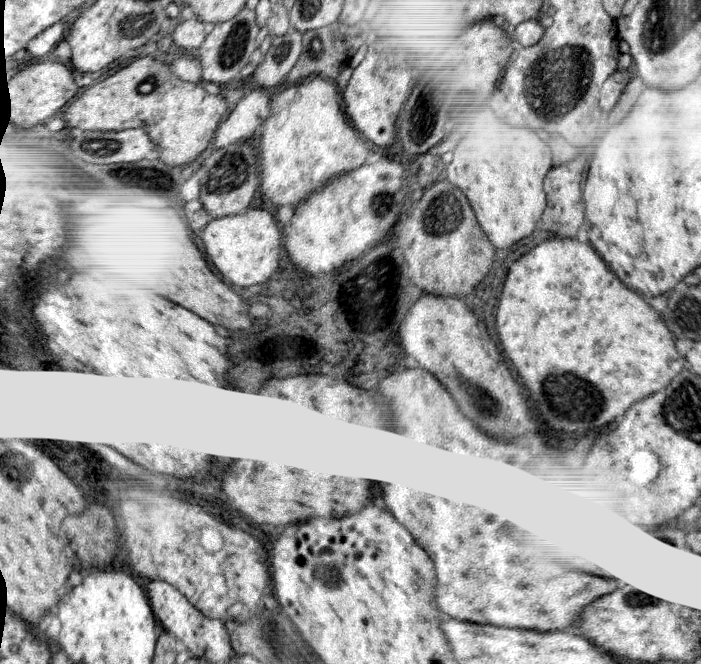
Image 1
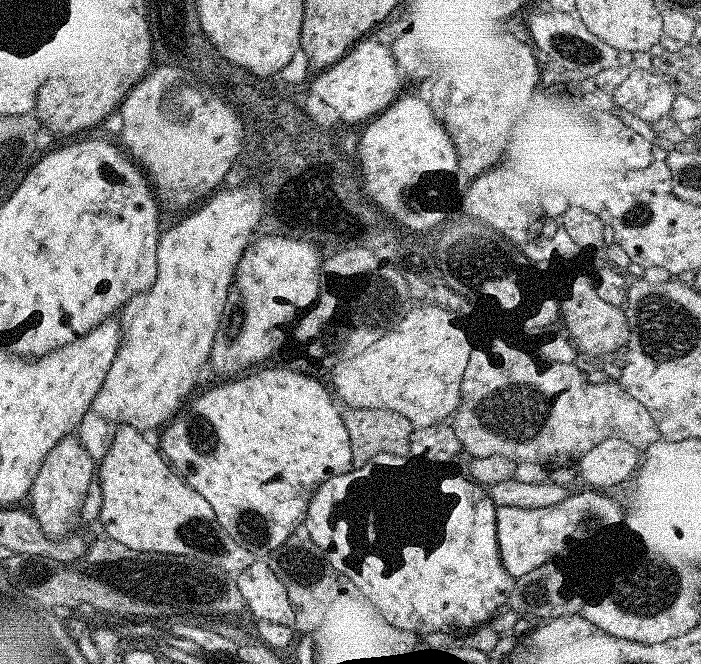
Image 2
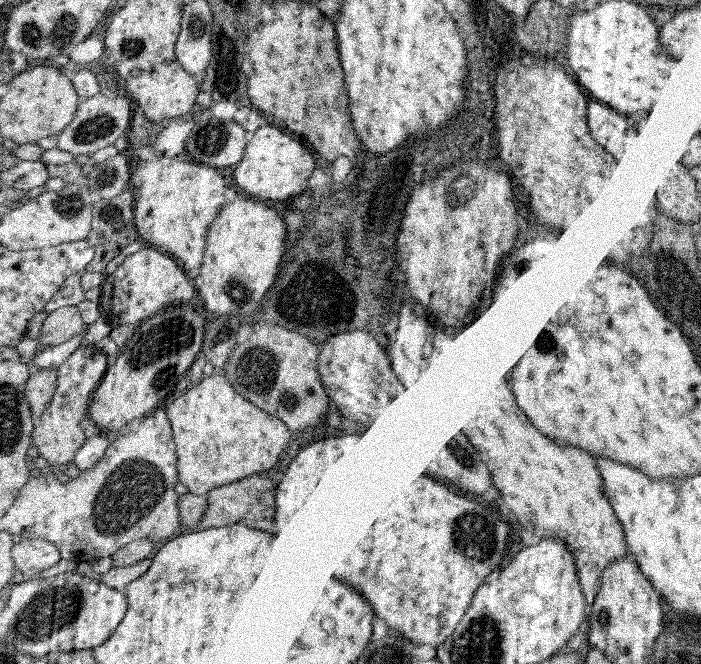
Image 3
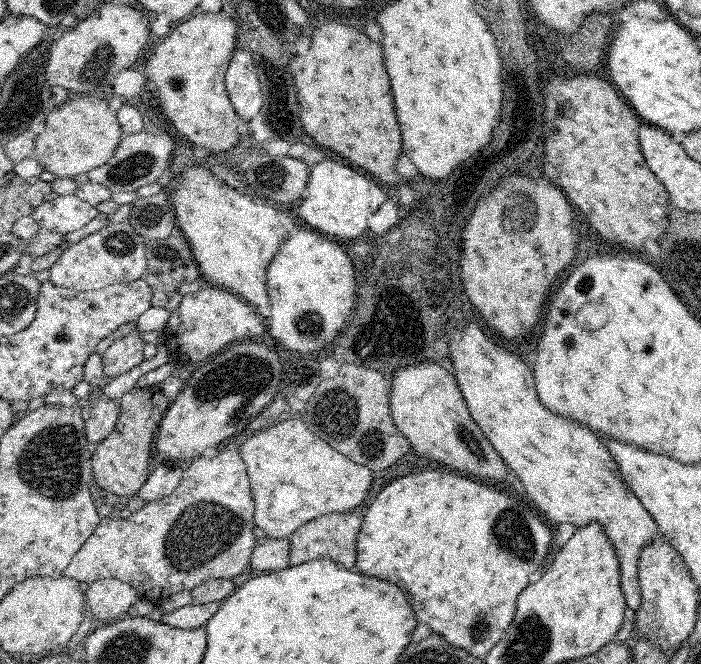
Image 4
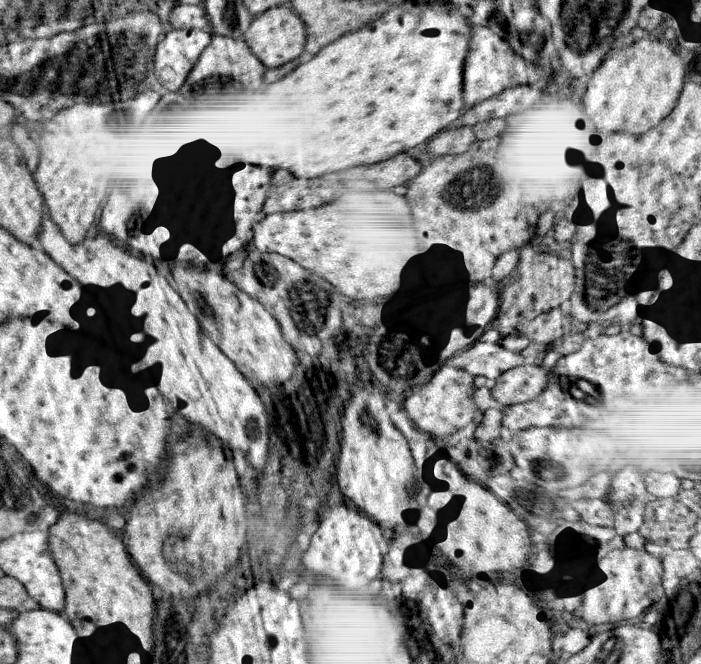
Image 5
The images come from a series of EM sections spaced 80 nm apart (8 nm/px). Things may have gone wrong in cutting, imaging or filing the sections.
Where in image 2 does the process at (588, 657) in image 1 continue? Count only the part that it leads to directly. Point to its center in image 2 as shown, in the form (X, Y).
(24, 409)

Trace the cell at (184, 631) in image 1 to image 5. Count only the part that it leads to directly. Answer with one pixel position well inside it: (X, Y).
(25, 556)

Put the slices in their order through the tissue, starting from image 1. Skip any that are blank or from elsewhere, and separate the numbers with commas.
1, 3, 4, 2, 5

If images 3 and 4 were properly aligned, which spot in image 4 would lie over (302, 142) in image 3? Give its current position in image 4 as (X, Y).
(365, 182)

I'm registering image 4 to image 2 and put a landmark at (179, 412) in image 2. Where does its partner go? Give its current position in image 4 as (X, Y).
(535, 498)

